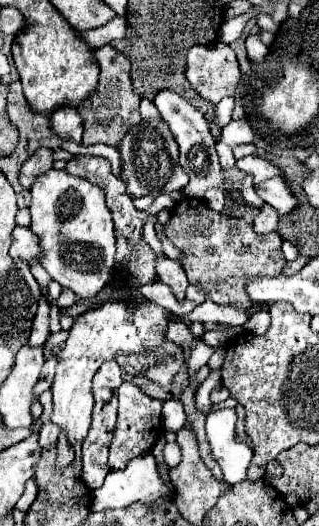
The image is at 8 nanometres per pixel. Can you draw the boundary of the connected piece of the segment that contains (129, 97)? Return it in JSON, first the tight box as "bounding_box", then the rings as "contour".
{"bounding_box":[79,43,141,147],"contour":[[[109,43],[99,47],[95,51],[95,59],[99,61],[101,73],[97,89],[79,103],[79,111],[83,115],[83,145],[89,143],[107,143],[111,147],[117,147],[119,139],[129,131],[129,127],[141,123],[139,115],[139,93],[135,93],[131,85],[131,63],[125,55],[117,53]]]}

